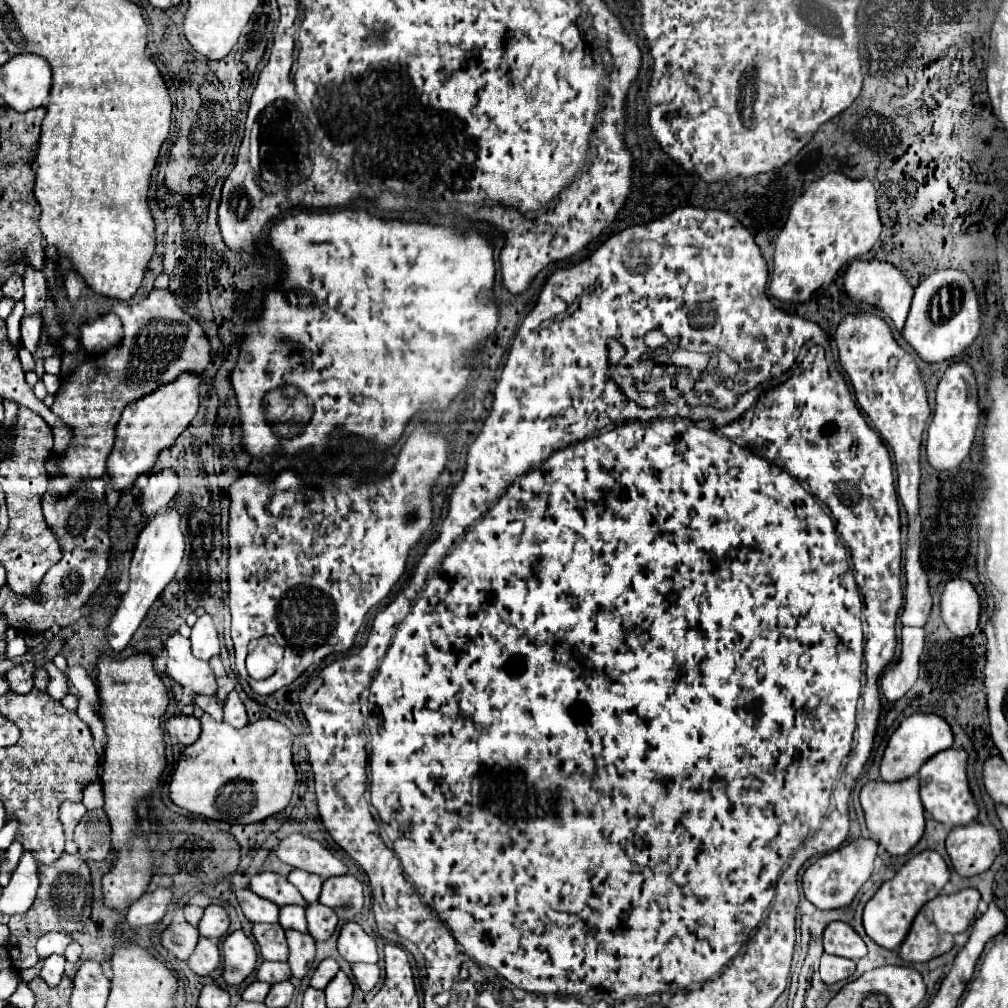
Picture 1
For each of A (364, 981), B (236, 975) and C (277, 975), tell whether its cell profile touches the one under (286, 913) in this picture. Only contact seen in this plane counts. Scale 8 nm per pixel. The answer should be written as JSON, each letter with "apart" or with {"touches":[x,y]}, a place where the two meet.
{"A":"apart","B":"apart","C":"apart"}

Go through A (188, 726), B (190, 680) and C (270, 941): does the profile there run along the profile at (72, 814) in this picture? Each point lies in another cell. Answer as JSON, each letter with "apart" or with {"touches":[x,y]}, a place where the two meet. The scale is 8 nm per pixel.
{"A":"apart","B":"apart","C":"apart"}

